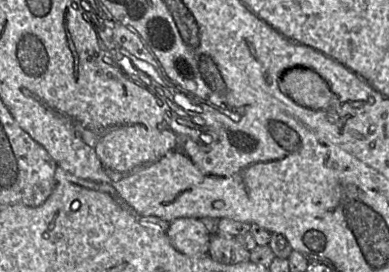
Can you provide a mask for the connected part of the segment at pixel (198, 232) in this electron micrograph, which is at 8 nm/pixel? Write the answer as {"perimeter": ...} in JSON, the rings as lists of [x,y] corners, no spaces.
{"perimeter":[[[177,218],[166,230],[171,244],[187,256],[207,254],[211,234],[197,218]]]}

